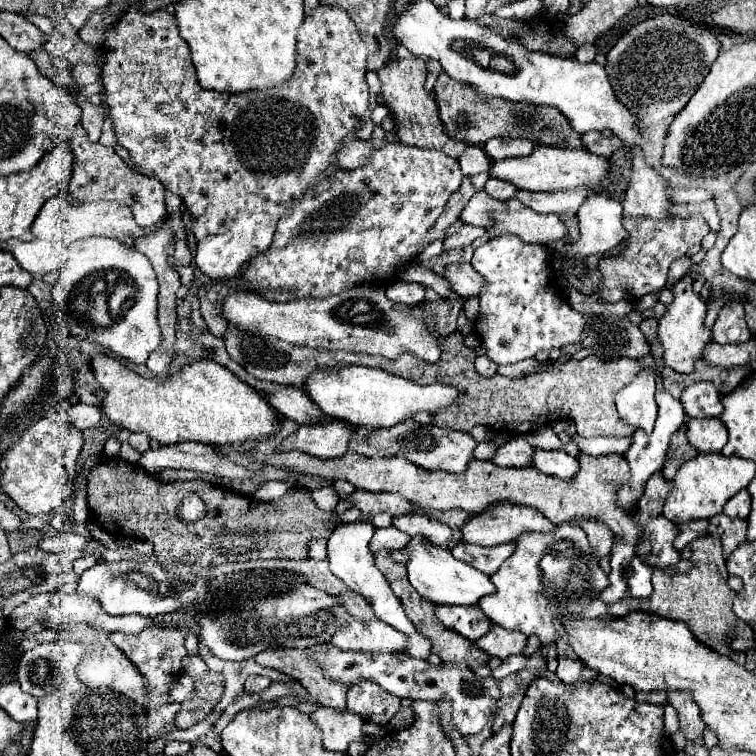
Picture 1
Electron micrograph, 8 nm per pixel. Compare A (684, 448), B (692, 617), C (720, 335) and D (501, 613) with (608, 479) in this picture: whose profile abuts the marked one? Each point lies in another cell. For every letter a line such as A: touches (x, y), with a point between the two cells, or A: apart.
A: touches (664, 476)
B: touches (676, 570)
C: apart
D: touches (563, 522)

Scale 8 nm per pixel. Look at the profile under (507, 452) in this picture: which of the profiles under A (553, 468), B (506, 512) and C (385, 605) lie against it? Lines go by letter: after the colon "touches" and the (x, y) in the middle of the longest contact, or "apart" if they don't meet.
A: touches (531, 456)
B: apart
C: apart

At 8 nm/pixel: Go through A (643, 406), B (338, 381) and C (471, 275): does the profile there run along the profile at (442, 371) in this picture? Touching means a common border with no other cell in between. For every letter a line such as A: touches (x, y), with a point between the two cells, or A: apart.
A: touches (615, 403)
B: touches (423, 384)
C: apart

